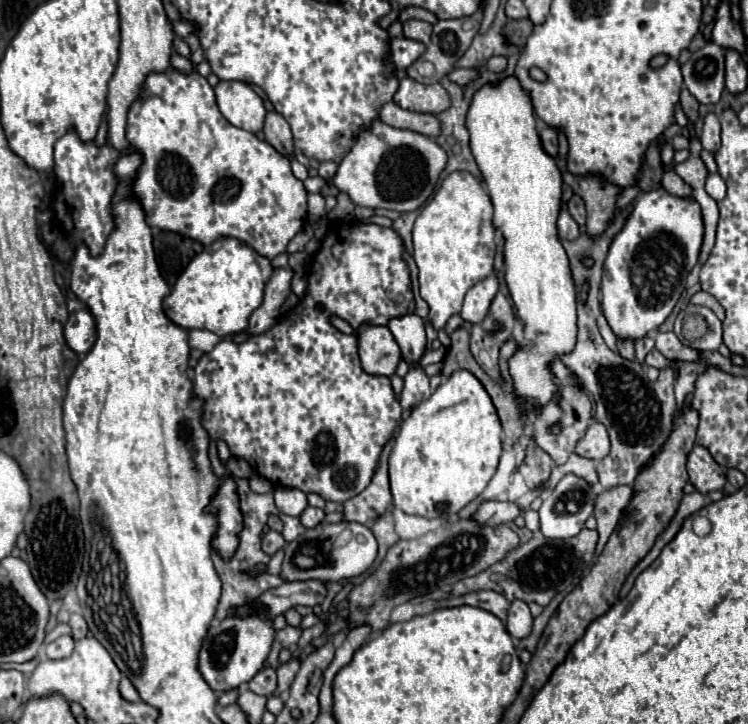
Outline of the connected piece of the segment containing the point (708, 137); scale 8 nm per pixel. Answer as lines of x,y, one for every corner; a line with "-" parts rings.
706,113
702,135
700,135
702,147
708,149
710,153
714,153
718,149
718,139
720,139
720,121
714,113

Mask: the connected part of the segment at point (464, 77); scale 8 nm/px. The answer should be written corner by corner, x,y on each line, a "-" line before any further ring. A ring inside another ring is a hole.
454,69
448,79
458,83
458,85
468,85
470,81
474,81
478,77
478,71
476,69

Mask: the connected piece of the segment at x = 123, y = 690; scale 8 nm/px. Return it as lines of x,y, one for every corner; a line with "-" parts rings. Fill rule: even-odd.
122,677
122,679
120,679
120,695
122,695
122,699
126,699
126,701
130,701
130,703
140,701
138,691
134,689
134,685
130,683
128,677

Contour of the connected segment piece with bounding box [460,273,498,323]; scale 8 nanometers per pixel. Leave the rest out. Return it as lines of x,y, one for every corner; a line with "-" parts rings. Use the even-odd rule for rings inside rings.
496,273
486,277
484,281
476,283
464,297
464,305
462,305
462,311
460,311
460,317
468,323
480,323
484,319
484,315
488,313
490,309
490,303
494,299
498,291
498,279
496,279

